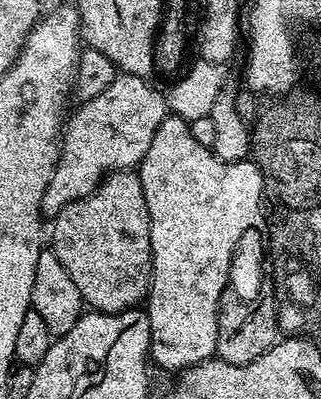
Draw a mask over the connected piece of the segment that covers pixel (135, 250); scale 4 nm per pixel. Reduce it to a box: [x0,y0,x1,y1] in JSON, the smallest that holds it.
[48,171,152,312]

